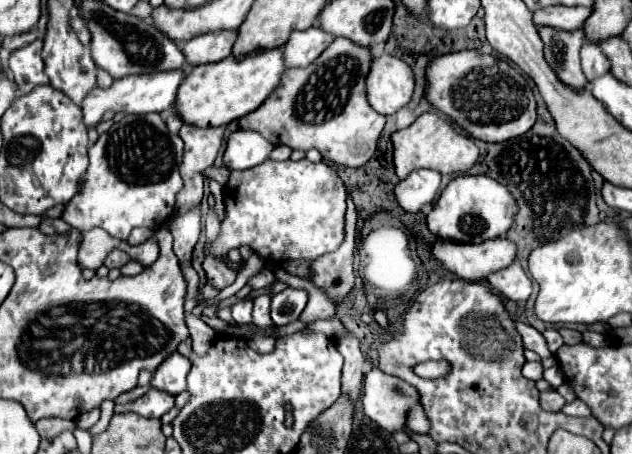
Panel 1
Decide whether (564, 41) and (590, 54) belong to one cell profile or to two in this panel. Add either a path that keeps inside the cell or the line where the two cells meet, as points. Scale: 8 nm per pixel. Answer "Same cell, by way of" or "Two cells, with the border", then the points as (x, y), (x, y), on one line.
Two cells, with the border (585, 38), (584, 44), (580, 49), (580, 63), (582, 63), (583, 72), (587, 75), (587, 78), (590, 81)

